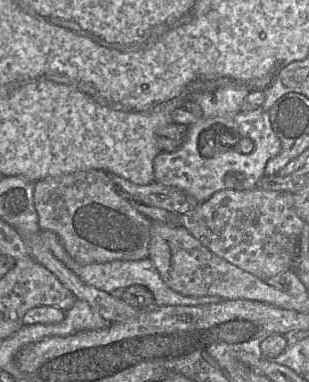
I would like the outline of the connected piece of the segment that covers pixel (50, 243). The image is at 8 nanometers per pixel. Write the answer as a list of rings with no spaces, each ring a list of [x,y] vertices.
[[[41,230],[40,236],[42,242],[52,252],[52,254],[69,269],[74,271],[83,282],[107,293],[120,291],[132,285],[142,285],[147,287],[153,293],[155,305],[159,307],[200,306],[206,304],[216,304],[223,301],[223,299],[219,296],[192,297],[183,296],[173,291],[163,282],[154,266],[154,263],[149,258],[137,261],[115,260],[106,263],[90,263],[87,265],[80,265],[67,253],[56,233],[50,230]]]

